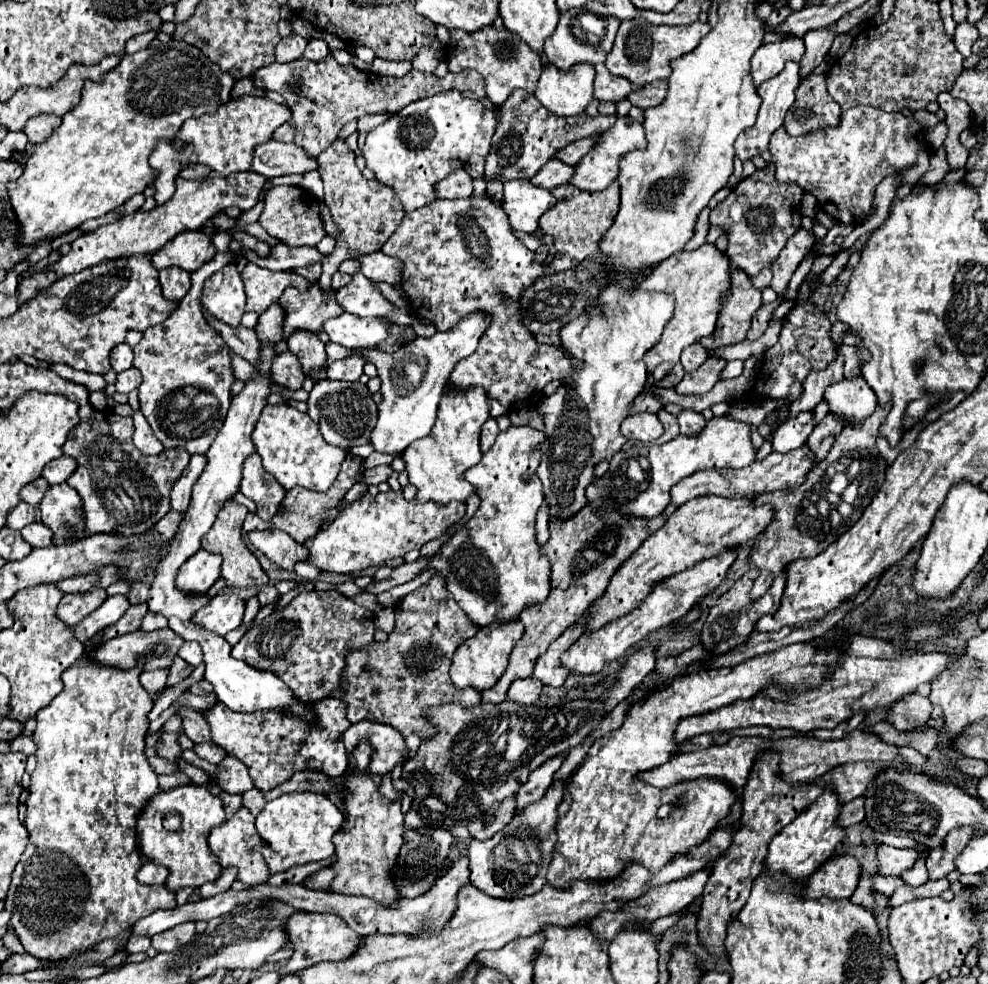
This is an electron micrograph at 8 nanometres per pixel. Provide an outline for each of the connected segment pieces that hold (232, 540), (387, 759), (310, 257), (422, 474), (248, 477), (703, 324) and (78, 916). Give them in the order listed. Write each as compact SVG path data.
M226 500L220 508L220 512L216 514L216 522L210 528L210 532L202 538L202 548L214 554L220 554L224 558L222 564L222 578L228 582L228 586L240 586L240 588L248 588L248 586L264 586L268 584L268 576L264 574L264 570L260 568L260 562L256 560L256 556L248 550L248 546L242 540L242 522L246 518L248 510L246 506L234 502L234 500Z
M366 720L352 724L344 732L344 746L346 746L350 760L352 760L350 754L352 754L354 746L358 746L358 742L364 738L368 738L372 748L376 750L372 756L372 762L370 762L372 774L384 776L384 774L392 772L396 764L406 762L406 742L402 738L402 734L398 734L398 730L394 730L392 726L366 722Z
M286 244L272 246L266 258L258 258L252 250L246 250L246 248L242 248L242 254L248 262L254 262L268 270L294 270L298 266L308 266L308 264L324 260L324 256L316 248L308 248L308 246L290 248Z
M448 380L438 404L438 416L432 426L432 432L426 438L410 444L402 452L402 460L406 462L404 470L410 478L410 484L418 488L416 500L448 504L452 500L466 502L466 498L474 494L474 486L470 486L470 482L466 482L462 476L482 458L480 428L488 420L488 412L490 404L482 386L468 386L466 390L460 390L454 388Z
M258 452L250 454L244 460L240 492L256 502L256 506L258 506L256 514L262 520L270 520L278 512L278 506L286 494L286 490L274 480L274 476L270 476L264 470Z
M702 244L698 250L682 250L678 254L672 254L668 260L660 262L648 278L640 284L640 288L650 288L652 292L670 292L676 296L676 310L672 320L666 324L662 333L662 340L658 346L654 346L650 352L646 352L644 362L648 370L652 372L660 362L678 362L680 352L698 342L704 336L710 336L714 332L718 314L722 310L722 300L730 292L730 258L726 252L720 252L716 244Z
M87 649L80 657L80 660L68 668L64 672L64 690L42 710L38 710L36 714L36 732L32 736L34 744L38 746L36 750L36 760L38 766L32 772L32 784L30 784L30 794L26 798L26 828L30 834L30 842L28 848L24 850L14 874L12 874L12 884L6 896L6 910L10 910L12 920L10 924L14 926L20 942L24 944L24 948L38 958L44 960L62 960L68 958L72 954L80 954L80 952L88 952L90 948L94 948L96 944L100 944L102 940L112 940L112 938L120 938L124 934L130 932L130 928L134 926L136 920L156 912L156 910L168 910L176 906L176 894L172 890L168 890L166 886L144 886L136 880L136 872L142 866L142 856L138 850L138 840L136 840L136 818L140 814L140 810L144 808L144 804L148 802L148 798L160 791L158 776L152 766L148 764L148 758L144 754L146 748L146 734L148 734L148 712L152 710L152 696L142 688L140 684L140 674L144 670L144 660L138 658L138 664L130 670L120 670L120 668L112 668L112 666L100 666L96 662L92 662L88 658Z

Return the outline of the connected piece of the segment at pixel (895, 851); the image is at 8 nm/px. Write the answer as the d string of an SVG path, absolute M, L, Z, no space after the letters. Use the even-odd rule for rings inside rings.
M886 844L876 846L876 858L878 858L878 874L880 876L896 876L902 870L914 866L916 862L916 850L904 850L904 848L892 848Z

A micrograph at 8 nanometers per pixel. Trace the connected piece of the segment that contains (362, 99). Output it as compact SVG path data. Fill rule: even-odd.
M332 56L322 58L320 62L310 62L306 58L298 58L288 64L270 64L262 70L254 72L254 86L262 90L274 90L286 98L286 106L290 108L292 116L280 128L274 130L272 138L280 142L292 142L310 158L316 158L322 150L334 142L340 128L366 114L396 114L410 102L426 96L434 96L442 90L460 90L460 92L474 92L478 98L486 98L482 78L474 70L464 70L458 74L446 74L444 78L436 78L432 74L424 74L418 70L410 70L402 78L392 76L378 76L374 72L362 72L354 66L342 66Z

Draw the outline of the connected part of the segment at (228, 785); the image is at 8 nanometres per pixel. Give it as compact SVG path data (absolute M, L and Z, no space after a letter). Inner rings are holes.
M226 756L214 772L214 782L218 788L222 788L228 794L244 794L250 788L254 788L254 782L250 782L248 770L242 766L242 762L236 762L236 758Z

